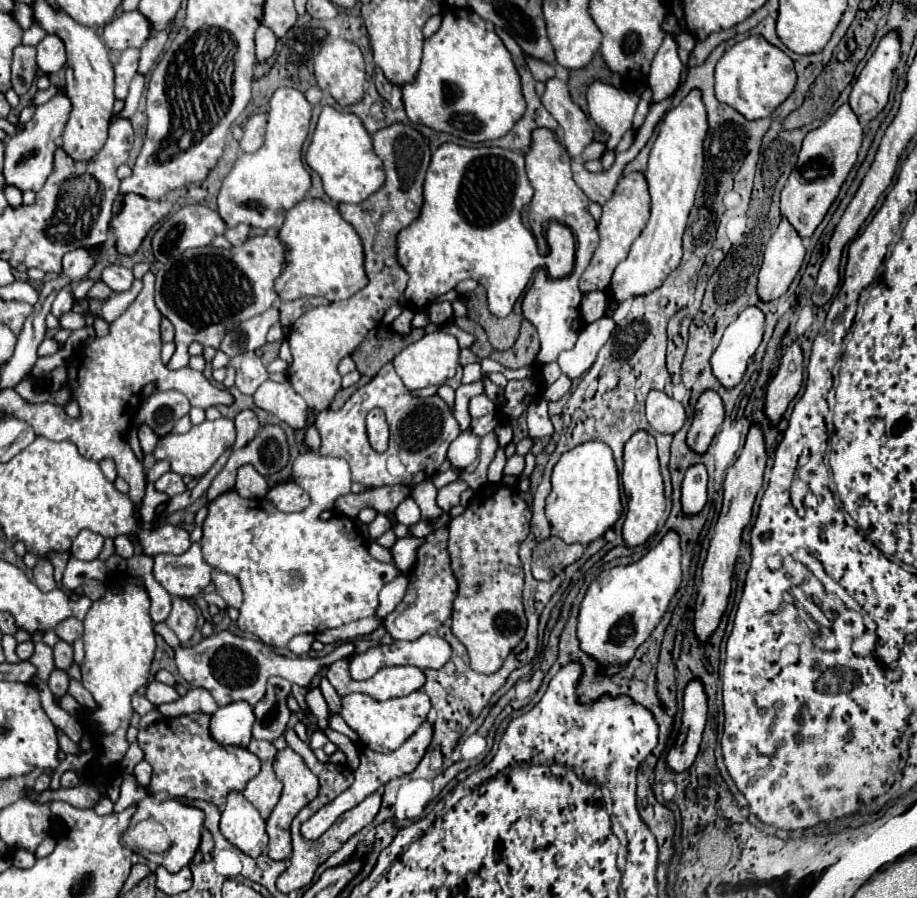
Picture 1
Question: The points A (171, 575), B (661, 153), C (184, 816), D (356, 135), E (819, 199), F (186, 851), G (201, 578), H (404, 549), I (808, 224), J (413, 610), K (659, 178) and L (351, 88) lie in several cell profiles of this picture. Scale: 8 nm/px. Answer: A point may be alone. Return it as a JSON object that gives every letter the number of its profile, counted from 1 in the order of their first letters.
{"A":1,"B":2,"C":3,"D":4,"E":5,"F":3,"G":1,"H":6,"I":5,"J":7,"K":2,"L":8}

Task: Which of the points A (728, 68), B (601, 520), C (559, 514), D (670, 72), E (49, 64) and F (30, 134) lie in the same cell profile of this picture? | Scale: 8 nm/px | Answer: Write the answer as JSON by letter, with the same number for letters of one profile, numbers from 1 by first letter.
{"A":1,"B":2,"C":2,"D":3,"E":4,"F":5}

